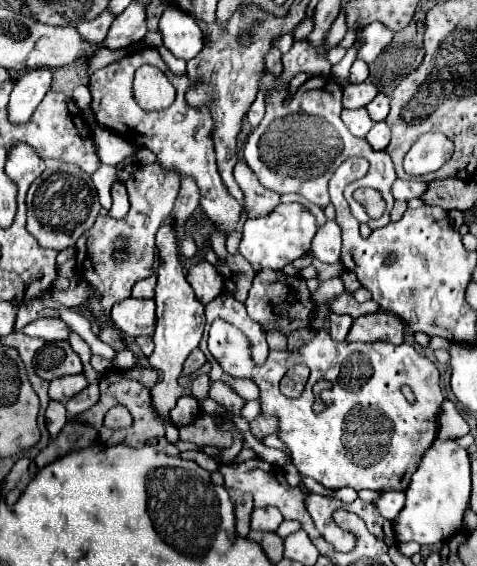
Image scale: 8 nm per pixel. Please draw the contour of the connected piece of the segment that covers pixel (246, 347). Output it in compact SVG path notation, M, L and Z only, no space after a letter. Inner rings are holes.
M215 319L209 331L209 351L215 361L223 367L231 377L251 377L261 389L261 403L265 415L279 417L281 439L291 451L293 465L305 477L319 481L329 489L353 487L355 491L373 489L373 491L405 491L409 487L411 476L416 471L421 457L427 447L437 437L437 413L443 403L443 395L439 389L439 371L437 367L423 355L415 351L413 345L401 343L391 345L385 341L377 343L335 343L329 333L319 331L313 341L297 351L269 351L269 357L263 365L257 365L251 359L250 344L246 336L235 326L223 319ZM293 365L307 365L311 369L311 377L305 385L305 391L299 399L283 397L279 391L279 381L285 371ZM323 383L325 387L315 393L315 385ZM409 385L417 397L417 403L407 403L401 393L401 387ZM321 401L325 411L321 415L313 413L313 403Z

